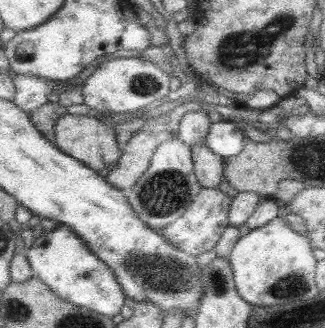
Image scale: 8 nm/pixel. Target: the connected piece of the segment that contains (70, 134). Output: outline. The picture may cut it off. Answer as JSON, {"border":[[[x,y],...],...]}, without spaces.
{"border":[[[65,114],[59,118],[56,125],[56,140],[54,143],[71,157],[78,158],[91,169],[99,170],[116,165],[121,159],[123,148],[118,142],[118,134],[114,125],[103,123],[101,119],[88,114]]]}

